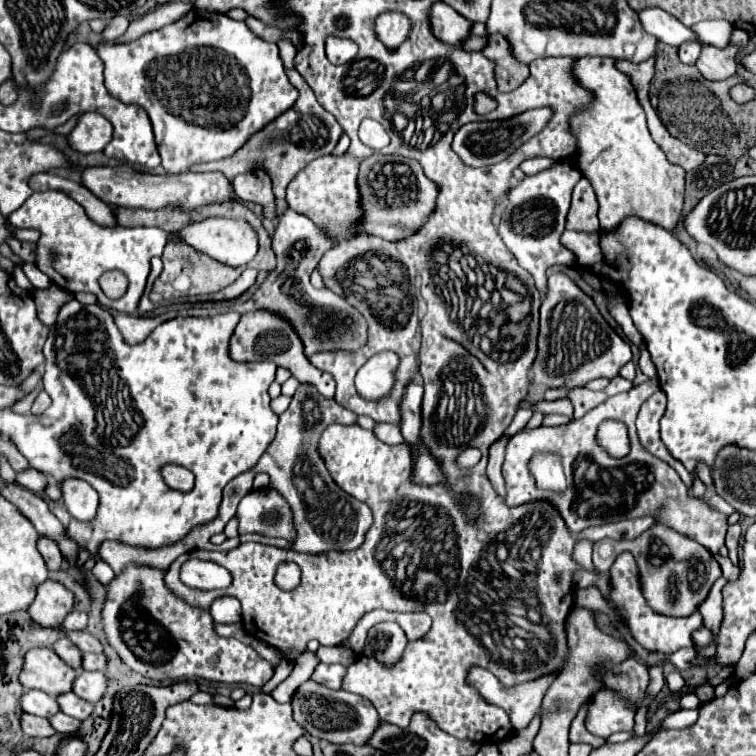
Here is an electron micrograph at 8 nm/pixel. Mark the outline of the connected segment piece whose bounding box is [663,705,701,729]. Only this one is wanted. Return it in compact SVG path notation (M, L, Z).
M699 705L697 709L687 709L687 711L675 711L673 715L669 715L669 717L667 717L665 721L663 721L663 729L683 729L683 727L689 727L691 723L695 723L695 721L697 721L699 709L701 709L701 705Z

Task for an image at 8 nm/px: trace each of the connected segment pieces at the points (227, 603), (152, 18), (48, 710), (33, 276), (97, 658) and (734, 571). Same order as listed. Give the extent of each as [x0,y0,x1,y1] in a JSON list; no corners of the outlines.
[[211,597,241,623],[115,1,191,43],[21,691,59,717],[25,263,49,289],[83,653,107,671],[715,556,740,582]]

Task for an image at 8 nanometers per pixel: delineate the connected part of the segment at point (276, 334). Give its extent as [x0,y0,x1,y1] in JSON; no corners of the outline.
[229,311,335,399]

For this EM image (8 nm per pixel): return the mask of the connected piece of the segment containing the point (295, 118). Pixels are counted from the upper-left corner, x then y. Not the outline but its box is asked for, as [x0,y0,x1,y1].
[191,69,349,201]

